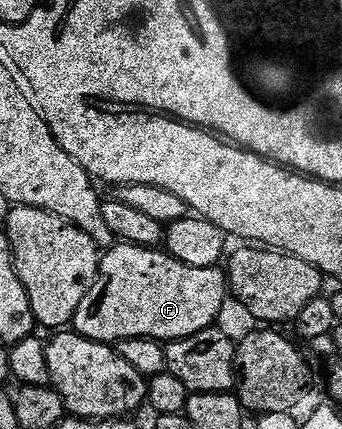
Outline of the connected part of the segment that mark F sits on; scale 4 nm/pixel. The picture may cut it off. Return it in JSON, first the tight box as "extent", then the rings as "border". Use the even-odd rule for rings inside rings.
{"extent":[71,241,230,345],"border":[[[120,241],[103,252],[100,272],[96,274],[94,285],[90,285],[90,293],[82,297],[82,305],[78,305],[71,326],[77,335],[109,345],[119,344],[129,337],[159,341],[185,339],[213,326],[227,299],[230,299],[228,276],[219,266],[191,267],[169,255],[167,250]]]}

